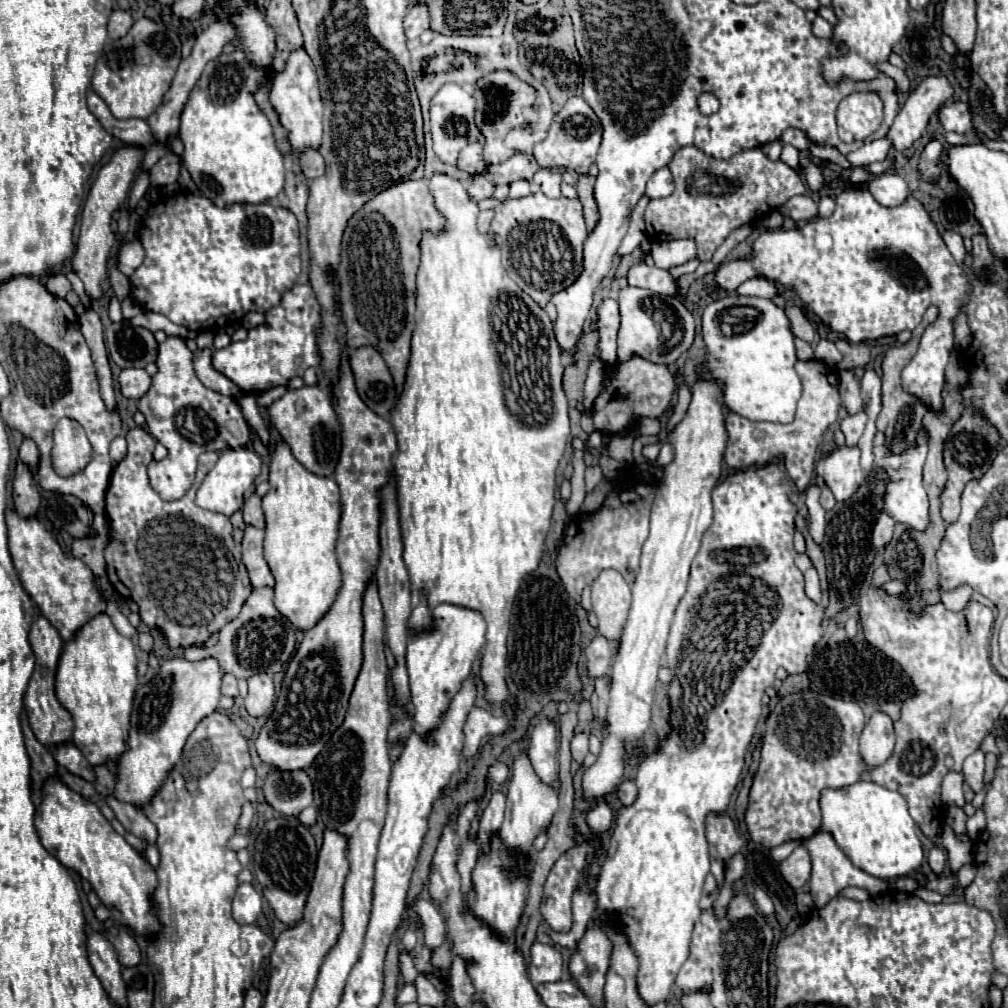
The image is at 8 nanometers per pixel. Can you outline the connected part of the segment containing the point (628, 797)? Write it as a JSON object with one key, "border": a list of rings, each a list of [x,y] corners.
{"border":[[[631,779],[621,781],[621,785],[619,785],[619,789],[617,789],[617,797],[619,797],[619,801],[621,801],[623,805],[631,805],[631,803],[635,801],[635,797],[637,797],[637,787],[635,787],[635,783],[633,783]]]}

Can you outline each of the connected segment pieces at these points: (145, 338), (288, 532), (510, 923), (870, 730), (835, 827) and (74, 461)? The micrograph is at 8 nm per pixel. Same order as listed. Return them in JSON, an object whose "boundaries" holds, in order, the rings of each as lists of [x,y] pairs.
{"boundaries":[[[[111,323],[105,329],[105,343],[109,357],[121,369],[145,367],[157,359],[157,341],[151,331],[133,327],[129,323]]],[[[279,443],[271,465],[269,465],[269,485],[271,489],[263,497],[265,513],[265,561],[275,577],[275,599],[273,605],[295,625],[295,631],[307,631],[323,619],[323,613],[331,609],[341,585],[341,569],[337,559],[337,539],[341,521],[341,495],[339,487],[329,477],[319,477],[309,473],[293,455],[287,443]]],[[[499,837],[491,841],[491,851],[481,855],[475,869],[473,869],[473,889],[469,891],[469,909],[475,913],[475,917],[483,917],[495,933],[503,933],[503,937],[511,937],[519,925],[523,907],[525,907],[525,895],[527,895],[527,879],[515,879],[509,881],[505,869],[515,865],[515,859],[505,853],[503,843]]],[[[875,711],[865,725],[861,733],[861,755],[869,769],[881,765],[887,761],[887,757],[893,753],[895,747],[895,731],[893,731],[893,721],[887,713]]],[[[857,781],[847,789],[823,789],[819,805],[823,815],[821,831],[831,833],[851,863],[865,873],[879,879],[897,879],[921,865],[923,849],[915,833],[915,821],[897,791],[873,781]]],[[[61,419],[55,427],[51,460],[59,475],[67,477],[85,468],[92,459],[91,443],[83,433],[83,427],[77,421]]]]}

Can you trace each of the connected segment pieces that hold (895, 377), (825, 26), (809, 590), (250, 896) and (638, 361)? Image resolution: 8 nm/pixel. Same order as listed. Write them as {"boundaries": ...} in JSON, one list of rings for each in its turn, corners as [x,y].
{"boundaries":[[[[931,305],[927,309],[923,321],[913,329],[913,337],[907,343],[899,345],[899,347],[891,347],[885,353],[883,361],[881,361],[881,369],[883,369],[883,391],[881,391],[881,395],[883,395],[883,409],[881,409],[879,417],[877,417],[877,429],[887,435],[887,443],[889,443],[889,447],[893,451],[901,451],[907,445],[917,441],[919,431],[921,431],[921,419],[927,413],[927,407],[921,405],[921,401],[917,401],[913,395],[909,395],[909,393],[905,393],[901,389],[901,369],[907,365],[907,361],[911,361],[911,357],[915,355],[915,349],[919,347],[919,339],[921,339],[925,327],[931,325],[937,319],[937,315],[939,315],[939,309],[935,305]]],[[[817,15],[817,19],[813,21],[813,35],[817,37],[823,37],[823,39],[829,39],[831,37],[831,25]]],[[[811,567],[809,571],[805,571],[805,593],[811,601],[815,601],[817,605],[821,603],[821,587],[819,587],[819,577],[817,571]]],[[[241,883],[241,891],[237,891],[233,903],[233,919],[241,925],[253,925],[261,913],[261,895],[253,889],[251,883]]],[[[633,357],[627,363],[613,367],[605,375],[605,391],[599,393],[593,405],[595,429],[611,435],[619,433],[627,425],[633,425],[641,417],[661,417],[671,403],[673,391],[675,391],[675,381],[665,365],[655,365],[649,363],[647,359]]]]}

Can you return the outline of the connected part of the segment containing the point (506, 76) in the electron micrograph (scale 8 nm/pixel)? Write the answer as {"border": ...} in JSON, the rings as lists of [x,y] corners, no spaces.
{"border":[[[495,71],[487,73],[487,77],[481,77],[473,85],[473,97],[475,97],[475,125],[479,125],[479,131],[483,133],[483,159],[487,165],[499,165],[517,155],[515,149],[507,147],[505,139],[511,131],[529,131],[529,119],[525,117],[525,111],[533,111],[537,93],[521,81],[517,75],[507,71]]]}

